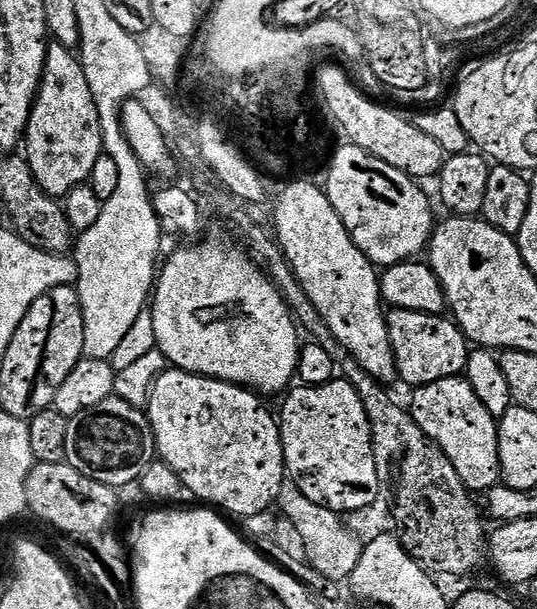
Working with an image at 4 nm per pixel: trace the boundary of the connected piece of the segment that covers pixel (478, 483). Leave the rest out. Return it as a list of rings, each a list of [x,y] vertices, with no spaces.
[[[460,375],[441,379],[437,383],[420,385],[412,393],[415,394],[411,397],[411,405],[409,404],[411,418],[417,423],[417,427],[421,427],[421,431],[425,431],[425,435],[429,435],[429,439],[433,439],[433,443],[437,443],[437,447],[441,447],[449,463],[453,463],[457,475],[461,475],[461,483],[465,483],[465,487],[475,495],[486,494],[488,489],[500,484],[497,418],[489,413],[484,403],[481,403],[466,376]]]

